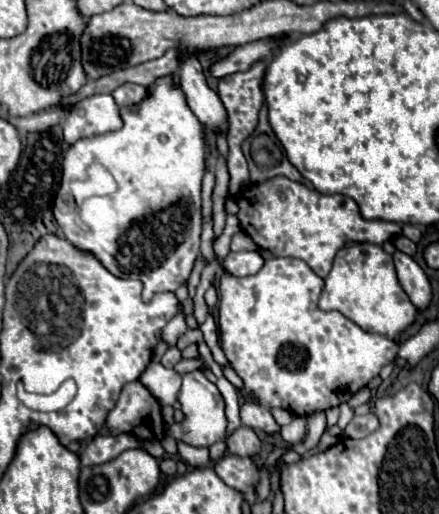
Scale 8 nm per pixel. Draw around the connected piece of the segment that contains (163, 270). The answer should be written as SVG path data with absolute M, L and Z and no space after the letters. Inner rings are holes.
M172 74L156 78L148 88L148 98L136 106L122 106L120 116L124 122L120 130L96 134L92 138L80 138L80 142L74 142L68 148L62 164L62 186L52 210L64 236L76 248L92 252L118 278L142 280L142 298L148 302L156 292L174 292L178 286L182 286L200 254L200 190L206 170L206 136L204 126L188 108L184 92L172 84ZM90 164L100 164L112 174L116 180L116 192L108 194L108 198L90 198L90 204L74 204L68 184L74 178L86 178L86 168Z

